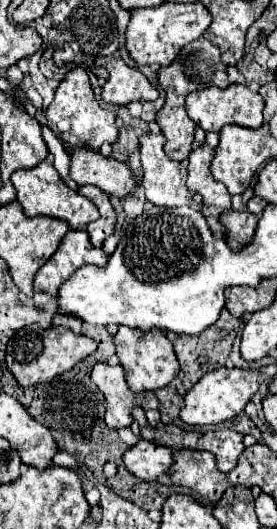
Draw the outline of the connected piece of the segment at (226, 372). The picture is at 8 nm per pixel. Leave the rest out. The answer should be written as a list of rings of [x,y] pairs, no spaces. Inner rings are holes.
[[[221,367],[203,375],[193,389],[185,395],[185,407],[181,409],[181,419],[189,425],[215,425],[227,419],[233,419],[245,409],[251,397],[257,393],[261,383],[257,369],[227,369]]]

